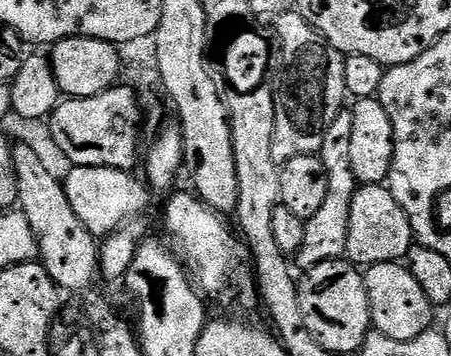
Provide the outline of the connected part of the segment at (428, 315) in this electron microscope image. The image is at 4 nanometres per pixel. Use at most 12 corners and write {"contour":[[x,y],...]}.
{"contour":[[395,261],[363,273],[372,328],[415,339],[435,306]]}

